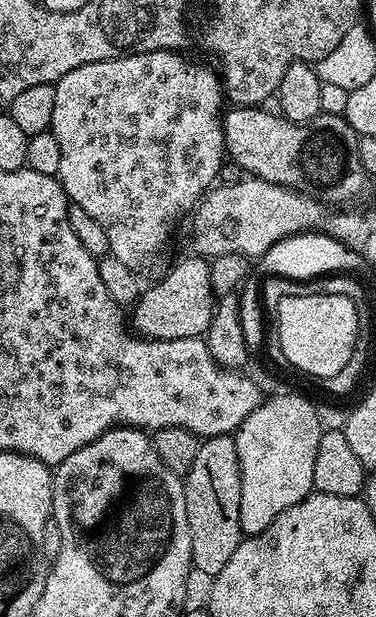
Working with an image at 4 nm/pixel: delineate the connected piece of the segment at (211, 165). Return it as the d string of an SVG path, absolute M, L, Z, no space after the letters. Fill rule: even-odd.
M169 49L133 53L101 63L85 63L85 67L77 67L77 71L69 71L69 75L61 75L61 79L54 84L53 119L49 131L61 146L61 167L57 174L59 182L63 184L63 190L67 192L70 204L89 211L89 215L93 215L93 219L97 219L97 223L101 223L105 236L109 238L110 256L121 259L121 263L125 263L125 267L136 271L143 271L146 265L151 265L158 259L159 252L171 237L171 228L174 227L175 220L187 208L188 212L216 184L217 178L225 166L227 151L223 134L225 90L220 74L214 68L211 70L207 65L198 65L197 62L190 61L187 57L190 56Z

